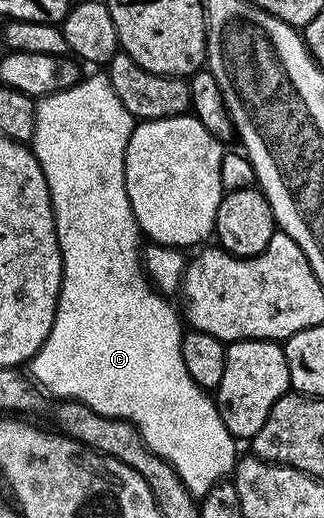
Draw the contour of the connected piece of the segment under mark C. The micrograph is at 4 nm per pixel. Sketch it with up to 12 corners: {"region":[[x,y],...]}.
{"region":[[48,93],[63,289],[36,385],[130,421],[196,499],[236,438],[125,191],[133,118]]}

